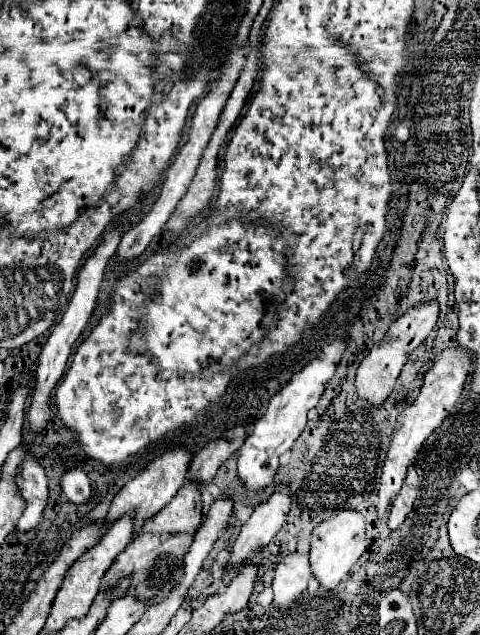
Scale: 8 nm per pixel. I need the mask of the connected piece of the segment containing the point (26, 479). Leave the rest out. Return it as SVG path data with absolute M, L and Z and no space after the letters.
M26 460L18 474L16 474L16 484L26 500L26 510L22 514L22 518L18 520L18 530L26 532L30 528L36 528L40 518L42 518L42 510L46 506L48 500L48 482L46 482L46 472L44 468L34 460Z

